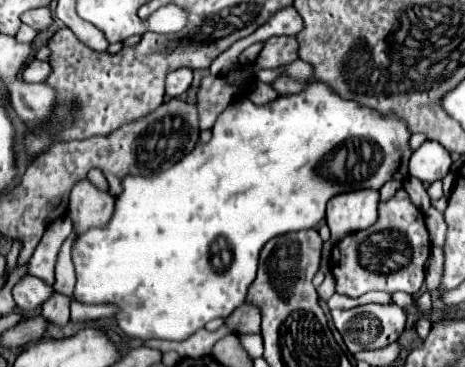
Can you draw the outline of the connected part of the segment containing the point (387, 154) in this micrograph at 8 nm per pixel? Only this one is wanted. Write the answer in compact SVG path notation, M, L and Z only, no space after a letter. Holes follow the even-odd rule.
M315 79L303 91L299 91L291 97L279 97L267 105L255 105L247 97L241 97L241 99L233 101L217 117L217 121L211 129L209 143L197 143L189 155L185 155L179 163L175 163L165 173L159 173L153 177L131 177L129 175L123 179L123 193L115 201L115 213L113 213L109 225L103 229L89 229L73 245L73 263L75 263L75 273L77 273L77 285L75 285L73 299L79 303L117 303L121 307L121 311L117 315L117 323L119 323L121 331L125 331L133 339L185 341L197 329L205 327L205 323L209 323L211 319L229 317L239 305L245 303L247 289L253 283L255 271L257 271L257 259L253 259L253 257L259 257L261 247L271 237L277 237L277 235L283 235L289 231L317 227L317 223L325 217L325 203L331 197L335 197L337 193L357 191L357 189L365 189L365 187L381 189L385 181L407 177L407 159L411 155L409 137L411 137L411 133L403 119L399 119L395 115L381 115L379 111L359 105L357 101L341 99L329 85L325 85L323 81L315 81ZM329 157L337 159L337 173L333 173L331 177L329 177L329 173L327 175L321 173L321 167L329 163Z

